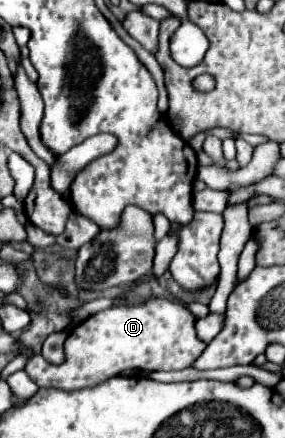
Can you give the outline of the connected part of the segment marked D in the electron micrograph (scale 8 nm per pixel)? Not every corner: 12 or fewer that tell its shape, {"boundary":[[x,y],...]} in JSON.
{"boundary":[[167,299],[117,305],[69,331],[39,387],[95,387],[123,369],[185,369],[205,343]]}

